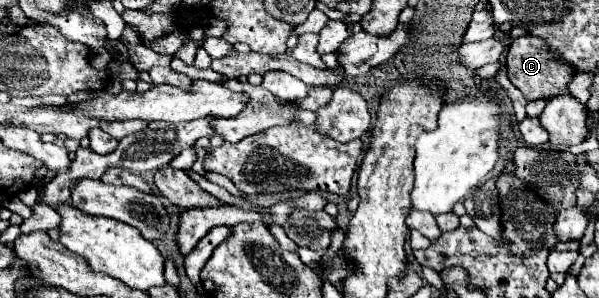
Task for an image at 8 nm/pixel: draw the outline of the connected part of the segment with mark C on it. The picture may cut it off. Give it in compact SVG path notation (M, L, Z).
M523 36L515 38L509 48L509 80L513 86L521 90L525 100L547 100L553 96L569 94L567 84L573 80L573 66L567 66L567 62L561 62L561 58L547 48L545 40L537 36Z

